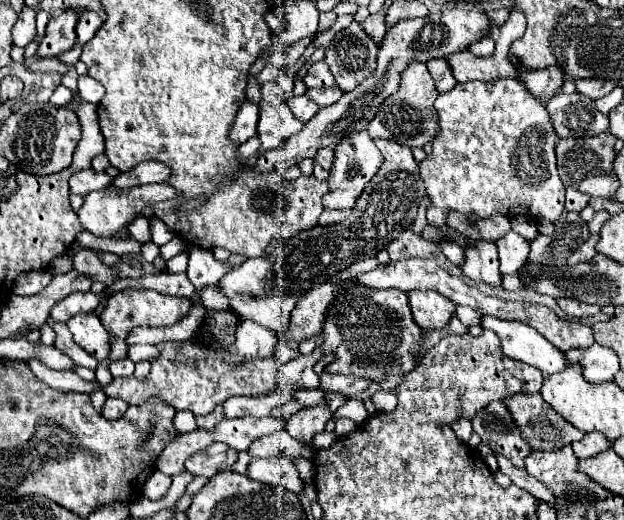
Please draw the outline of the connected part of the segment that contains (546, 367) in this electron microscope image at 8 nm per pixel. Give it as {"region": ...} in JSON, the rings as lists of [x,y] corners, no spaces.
{"region":[[[482,318],[482,328],[490,328],[498,334],[502,352],[518,362],[526,362],[542,374],[556,374],[564,370],[566,360],[560,350],[556,350],[542,334],[534,328],[516,322],[516,320],[500,320],[500,318]]]}

